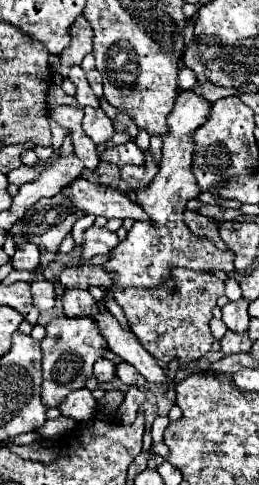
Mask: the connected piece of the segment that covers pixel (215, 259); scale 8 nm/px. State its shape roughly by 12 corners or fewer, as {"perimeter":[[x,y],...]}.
{"perimeter":[[186,91],[168,115],[160,171],[104,263],[114,287],[174,291],[172,269],[234,271],[182,221],[200,195],[192,133],[212,105]]}

